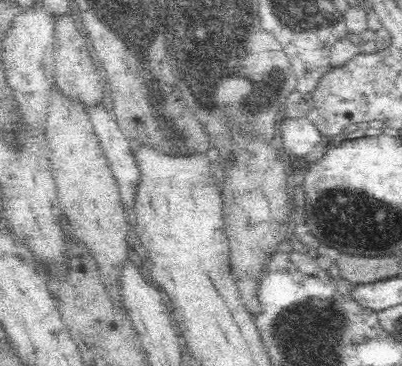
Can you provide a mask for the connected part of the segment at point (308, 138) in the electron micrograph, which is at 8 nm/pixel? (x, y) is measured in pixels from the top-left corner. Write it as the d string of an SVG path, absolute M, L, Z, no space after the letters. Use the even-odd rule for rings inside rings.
M286 118L281 121L284 149L292 158L305 158L320 142L322 133L310 118Z

